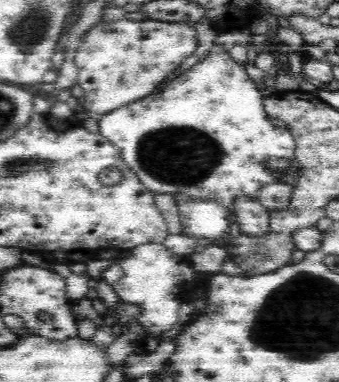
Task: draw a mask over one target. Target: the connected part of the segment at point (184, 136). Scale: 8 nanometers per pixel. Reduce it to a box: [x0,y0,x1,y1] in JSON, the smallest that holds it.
[98,43,298,211]

